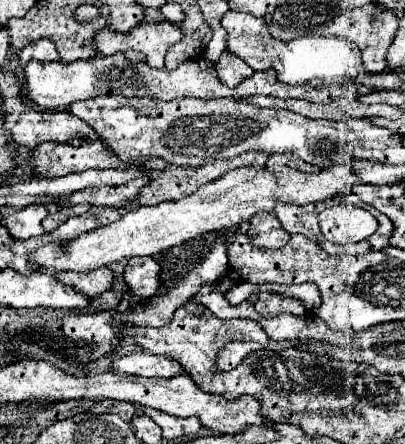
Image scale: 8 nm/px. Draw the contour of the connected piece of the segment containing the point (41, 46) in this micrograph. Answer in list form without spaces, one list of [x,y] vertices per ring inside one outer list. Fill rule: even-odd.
[[[38,39],[38,41],[30,43],[30,45],[26,45],[22,49],[22,53],[19,53],[19,58],[22,61],[22,65],[26,65],[32,59],[36,59],[40,63],[50,63],[50,61],[58,61],[60,59],[58,51],[56,51],[56,47],[54,47],[54,43],[50,39]]]

